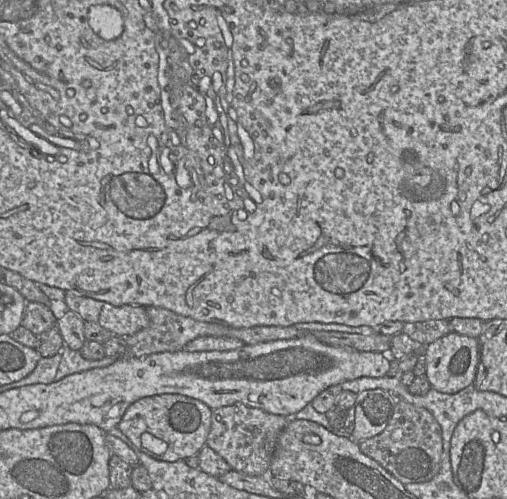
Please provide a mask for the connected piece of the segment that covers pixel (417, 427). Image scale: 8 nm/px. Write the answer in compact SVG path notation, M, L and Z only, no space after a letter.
M398 400L386 428L378 435L358 443L361 452L378 462L401 483L431 480L440 471L443 453L441 426L430 411Z

